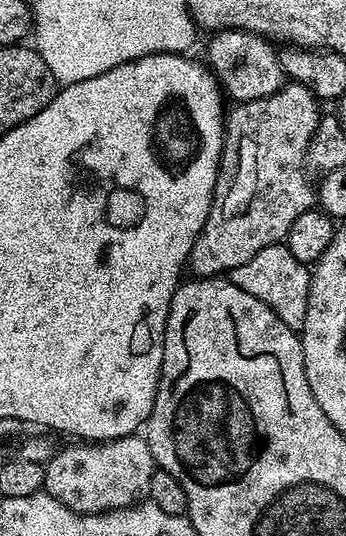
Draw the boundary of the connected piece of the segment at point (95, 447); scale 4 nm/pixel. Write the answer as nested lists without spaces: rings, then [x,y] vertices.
[[[143,435],[69,444],[72,445],[62,452],[57,451],[44,465],[43,491],[50,493],[55,500],[70,510],[94,516],[98,512],[112,512],[115,508],[131,508],[147,497],[150,478],[158,469]]]

